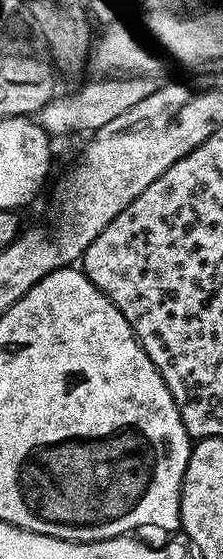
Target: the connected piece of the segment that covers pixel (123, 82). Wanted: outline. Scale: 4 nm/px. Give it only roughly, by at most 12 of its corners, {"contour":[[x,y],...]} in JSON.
{"contour":[[97,76],[35,118],[51,136],[92,132],[155,89],[149,76]]}

